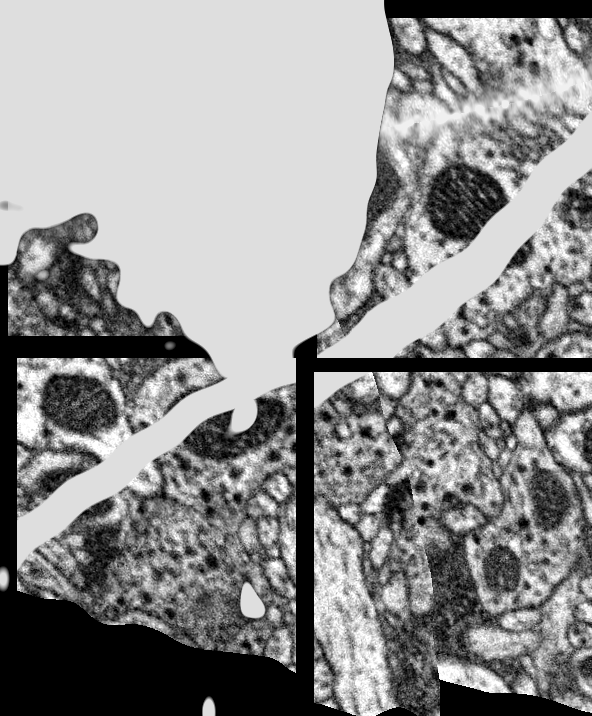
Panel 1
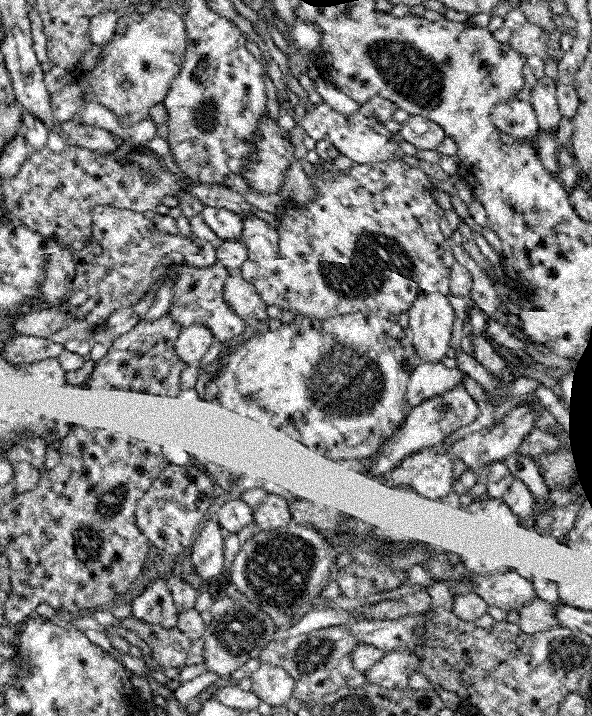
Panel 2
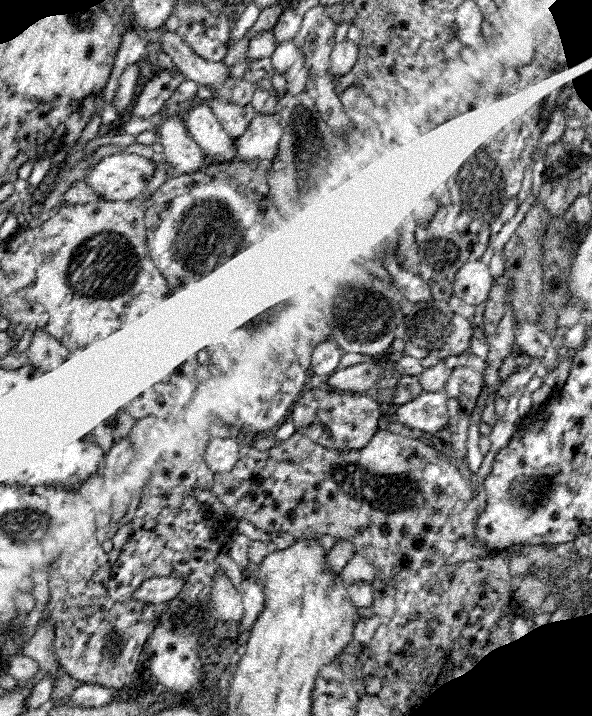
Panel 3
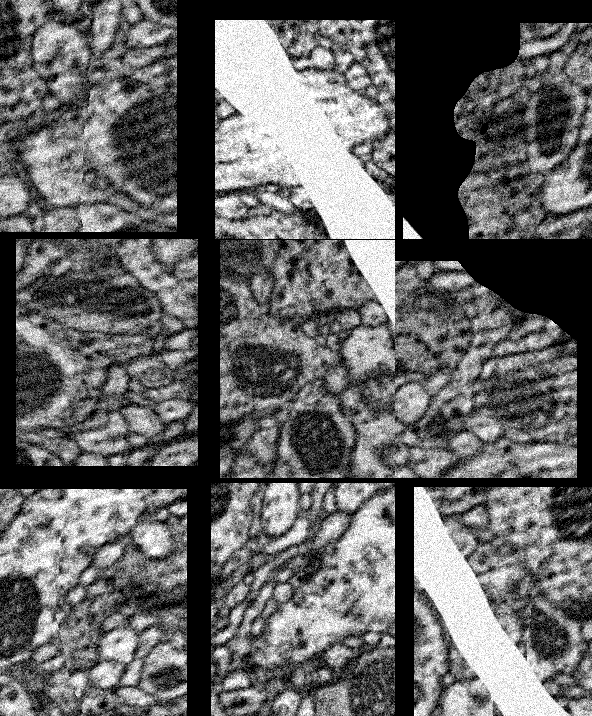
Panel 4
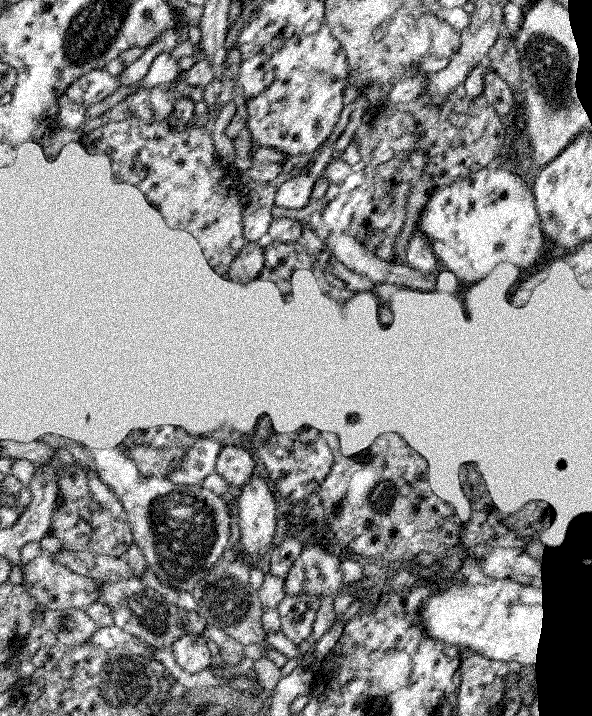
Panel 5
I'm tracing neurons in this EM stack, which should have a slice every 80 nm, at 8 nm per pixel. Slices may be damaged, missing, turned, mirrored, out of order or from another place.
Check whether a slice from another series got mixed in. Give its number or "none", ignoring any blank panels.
none

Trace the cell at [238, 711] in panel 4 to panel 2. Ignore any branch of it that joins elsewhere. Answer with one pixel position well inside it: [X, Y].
[514, 117]

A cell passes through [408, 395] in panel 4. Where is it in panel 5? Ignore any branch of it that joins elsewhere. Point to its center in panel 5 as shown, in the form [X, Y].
[192, 654]

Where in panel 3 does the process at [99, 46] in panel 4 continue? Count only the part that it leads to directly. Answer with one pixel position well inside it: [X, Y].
[356, 379]

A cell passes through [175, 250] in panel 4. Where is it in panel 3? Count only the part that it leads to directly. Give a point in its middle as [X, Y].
[358, 105]

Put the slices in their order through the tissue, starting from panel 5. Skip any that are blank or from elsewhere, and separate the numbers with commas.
5, 2, 3, 1, 4

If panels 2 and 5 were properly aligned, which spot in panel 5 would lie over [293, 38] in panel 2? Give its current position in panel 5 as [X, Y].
[216, 2]

